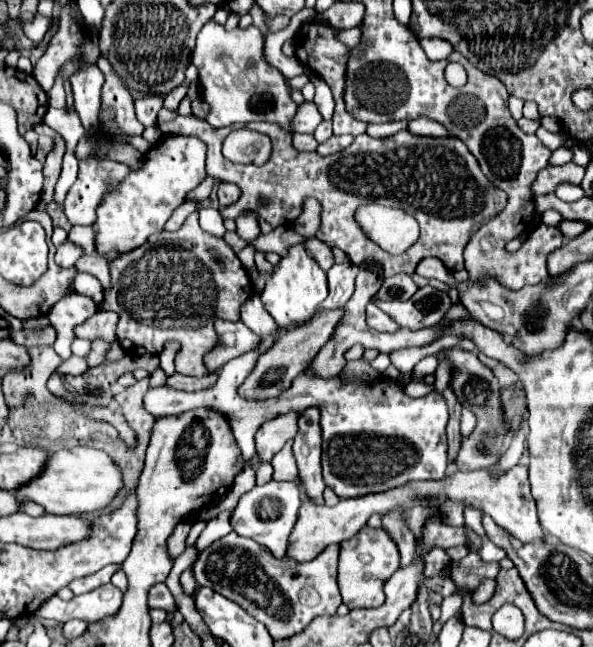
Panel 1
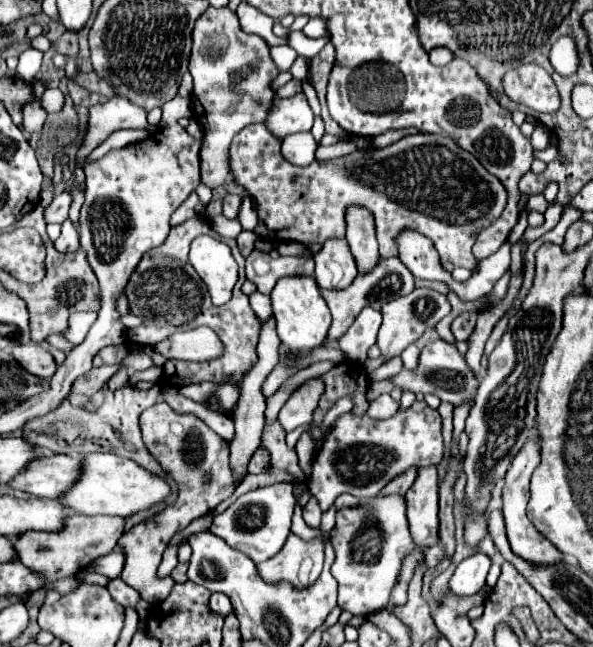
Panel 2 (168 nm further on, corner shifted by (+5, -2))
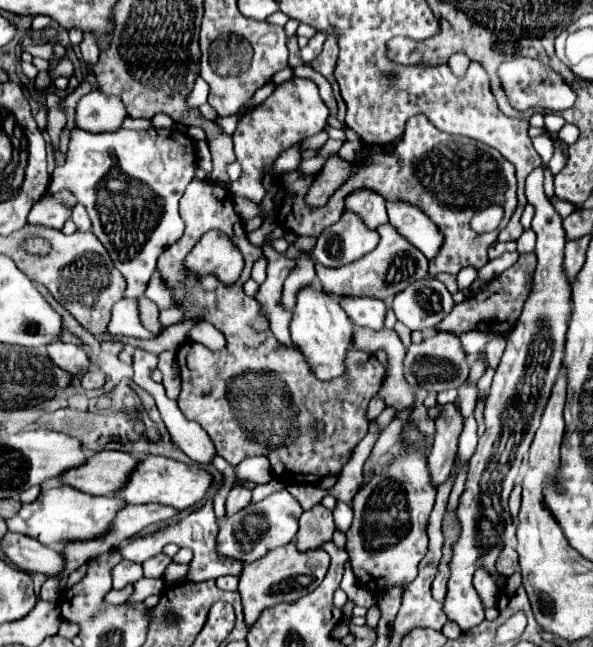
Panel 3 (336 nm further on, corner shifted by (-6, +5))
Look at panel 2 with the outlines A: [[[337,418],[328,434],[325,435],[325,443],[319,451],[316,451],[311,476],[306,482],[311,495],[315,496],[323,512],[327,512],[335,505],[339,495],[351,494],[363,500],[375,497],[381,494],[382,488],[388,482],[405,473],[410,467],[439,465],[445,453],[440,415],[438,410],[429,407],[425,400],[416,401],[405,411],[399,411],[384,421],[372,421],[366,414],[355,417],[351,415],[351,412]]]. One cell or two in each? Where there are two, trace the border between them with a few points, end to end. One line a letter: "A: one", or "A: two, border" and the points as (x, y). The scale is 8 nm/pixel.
A: one

